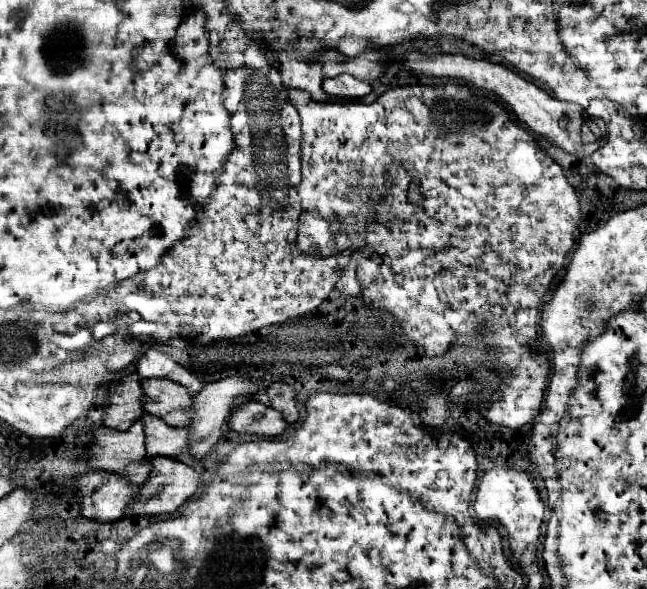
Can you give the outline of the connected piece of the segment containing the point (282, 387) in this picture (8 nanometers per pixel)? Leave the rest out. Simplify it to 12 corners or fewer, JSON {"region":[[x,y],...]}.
{"region":[[274,384],[254,392],[252,400],[278,410],[288,424],[298,420],[294,390]]}

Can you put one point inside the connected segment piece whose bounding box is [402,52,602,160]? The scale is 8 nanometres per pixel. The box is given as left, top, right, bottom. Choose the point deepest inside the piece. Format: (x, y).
(545, 115)

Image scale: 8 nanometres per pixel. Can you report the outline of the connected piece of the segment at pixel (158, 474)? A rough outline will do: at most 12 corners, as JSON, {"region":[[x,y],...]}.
{"region":[[172,458],[152,470],[126,516],[170,514],[202,476]]}

